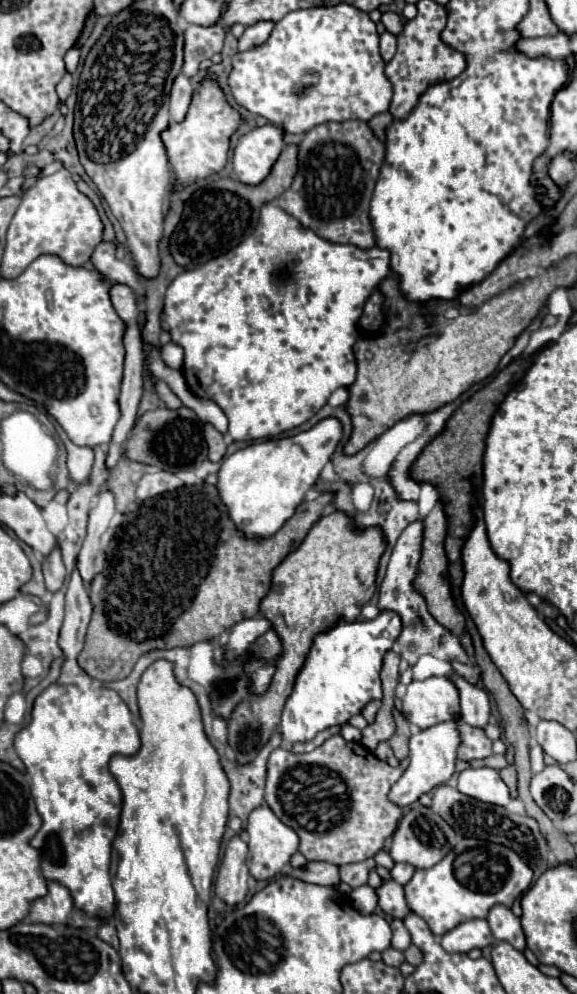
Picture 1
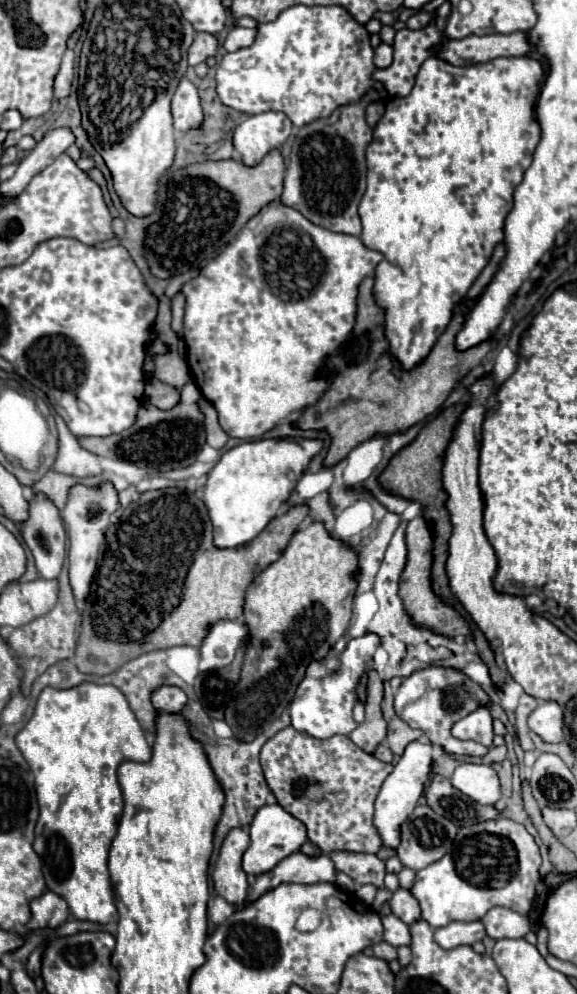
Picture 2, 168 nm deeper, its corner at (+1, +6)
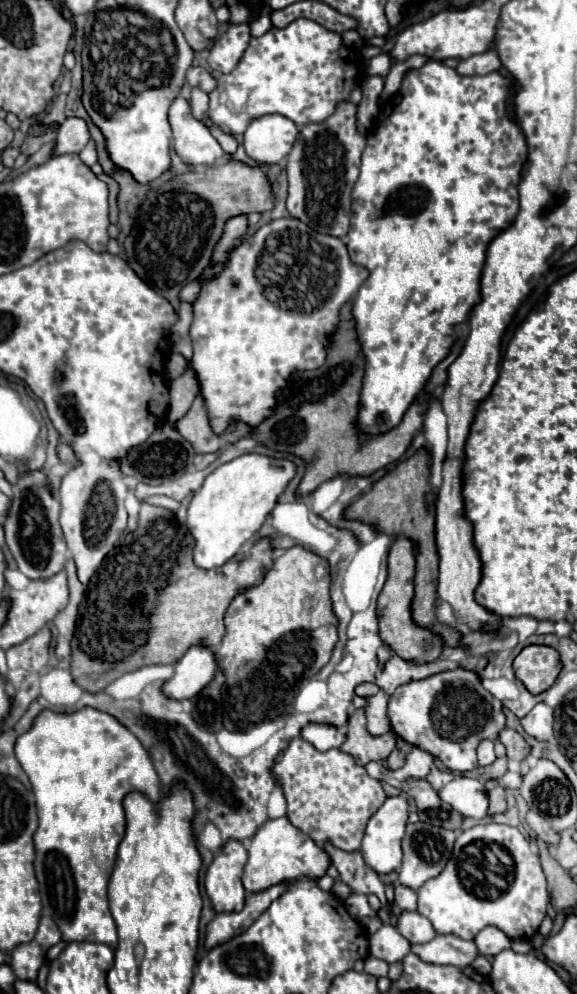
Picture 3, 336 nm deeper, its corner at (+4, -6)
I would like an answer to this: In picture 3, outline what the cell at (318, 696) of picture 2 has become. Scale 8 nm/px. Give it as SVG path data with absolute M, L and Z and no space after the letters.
M308 724L308 726L304 726L302 738L306 742L310 742L320 752L340 748L340 744L344 742L344 734L340 734L336 726L328 726L328 724Z

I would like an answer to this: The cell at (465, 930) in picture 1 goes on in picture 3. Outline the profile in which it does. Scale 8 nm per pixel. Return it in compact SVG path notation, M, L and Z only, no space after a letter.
M440 934L426 944L414 944L412 952L428 964L452 964L460 968L470 966L478 956L478 948L472 940L462 940L454 934Z

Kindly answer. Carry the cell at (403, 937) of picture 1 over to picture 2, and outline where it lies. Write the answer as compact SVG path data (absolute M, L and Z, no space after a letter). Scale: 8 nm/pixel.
M391 914L391 916L383 916L381 920L383 920L383 926L385 926L385 936L383 936L385 942L389 942L389 944L395 946L395 948L411 944L409 926L407 926L403 920L399 920L399 918L393 916L393 914Z

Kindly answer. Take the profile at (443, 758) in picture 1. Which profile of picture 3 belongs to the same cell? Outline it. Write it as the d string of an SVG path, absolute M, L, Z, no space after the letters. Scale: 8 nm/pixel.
M390 796L370 818L362 840L362 856L366 866L376 874L390 874L402 864L402 836L408 822L406 796Z

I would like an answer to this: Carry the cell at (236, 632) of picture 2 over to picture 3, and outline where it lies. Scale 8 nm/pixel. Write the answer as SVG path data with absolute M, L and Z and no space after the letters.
M190 648L176 664L174 674L162 684L162 694L172 700L186 700L196 696L216 672L216 658L212 648Z

